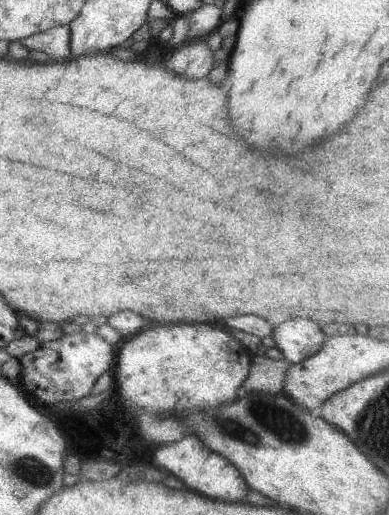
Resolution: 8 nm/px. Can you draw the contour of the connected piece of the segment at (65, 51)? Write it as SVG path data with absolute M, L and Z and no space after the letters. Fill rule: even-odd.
M66 24L22 38L18 42L29 51L36 50L46 53L49 58L72 58L70 32L71 28L69 24Z

